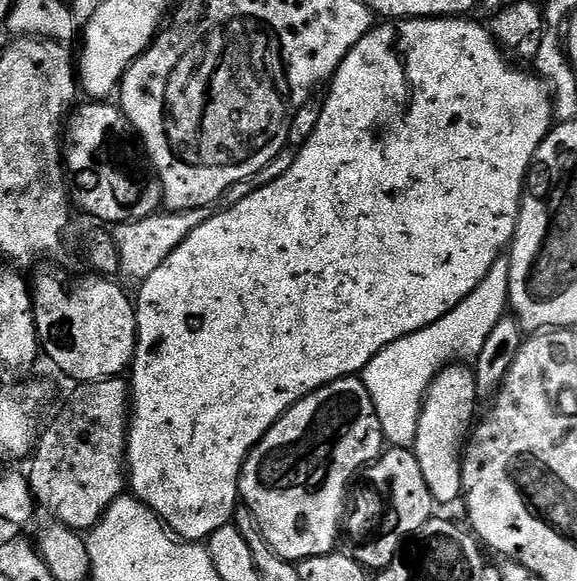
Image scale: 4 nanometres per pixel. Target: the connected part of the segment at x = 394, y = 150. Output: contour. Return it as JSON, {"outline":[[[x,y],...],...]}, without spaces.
{"outline":[[[454,16],[452,18],[399,18],[385,20],[380,24],[374,25],[373,29],[367,32],[367,36],[363,36],[363,40],[359,40],[359,44],[355,44],[355,48],[351,48],[347,52],[347,56],[333,73],[332,79],[327,86],[329,95],[324,96],[321,103],[319,122],[315,125],[315,130],[310,138],[294,153],[291,168],[287,168],[287,172],[283,176],[271,180],[271,184],[253,189],[251,196],[246,196],[244,200],[239,200],[239,204],[235,204],[226,210],[214,212],[211,220],[199,224],[199,228],[195,228],[195,232],[191,232],[191,236],[187,236],[187,240],[183,240],[183,244],[179,244],[179,248],[175,248],[175,252],[171,252],[171,256],[167,256],[167,260],[163,260],[163,264],[159,264],[159,268],[155,268],[155,272],[151,272],[151,276],[147,276],[147,280],[141,283],[136,291],[137,347],[133,353],[133,361],[131,363],[131,375],[133,374],[133,378],[131,377],[131,417],[127,423],[127,445],[125,447],[127,486],[131,491],[132,497],[139,499],[147,508],[154,510],[176,537],[186,542],[200,543],[202,540],[208,539],[209,535],[219,528],[230,525],[239,509],[241,469],[245,463],[245,457],[253,451],[254,444],[301,398],[305,398],[311,392],[315,392],[340,378],[360,375],[361,371],[365,369],[365,365],[384,346],[399,340],[403,336],[419,332],[423,328],[435,324],[435,320],[447,316],[447,312],[451,312],[451,308],[455,308],[468,294],[475,292],[475,288],[483,280],[483,276],[487,276],[487,272],[491,272],[491,264],[495,264],[495,260],[502,257],[503,251],[510,245],[520,216],[522,195],[526,192],[526,178],[529,174],[529,166],[536,156],[536,149],[539,148],[541,141],[549,135],[549,131],[555,122],[553,100],[550,87],[536,73],[511,64],[510,59],[506,57],[501,47],[497,45],[497,41],[494,40],[488,25],[480,26],[477,22],[468,22],[469,20],[465,16]]]}

